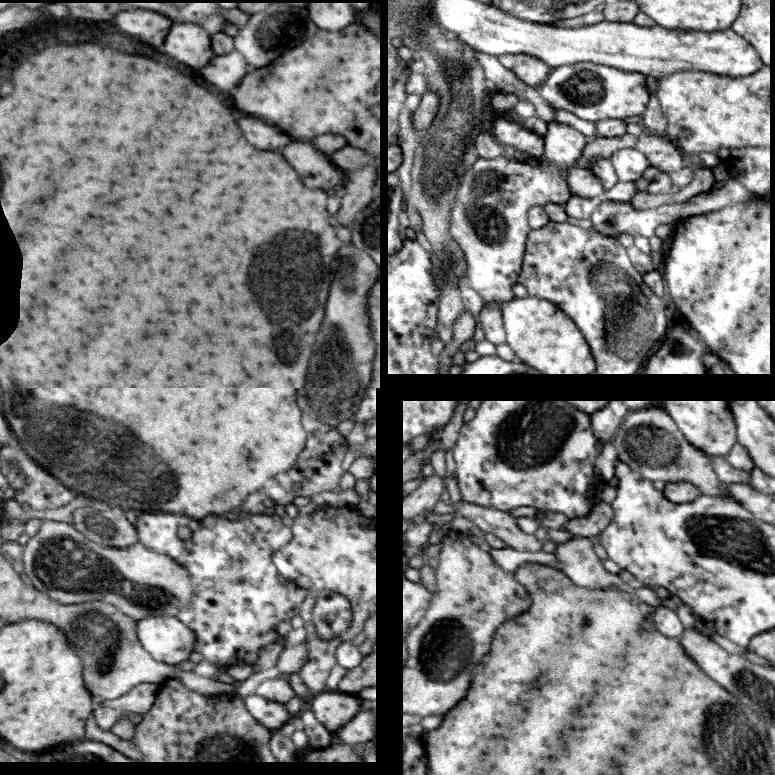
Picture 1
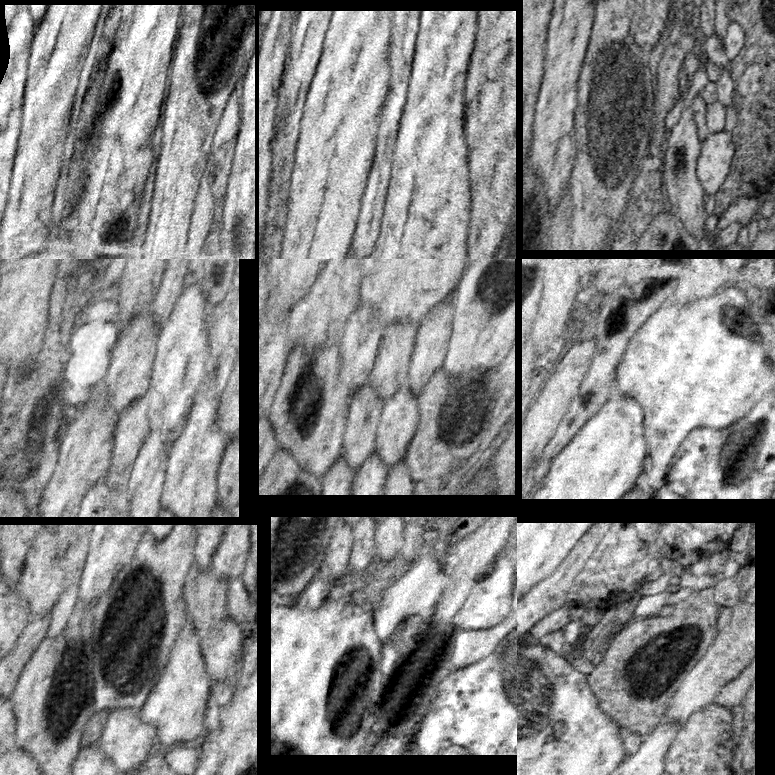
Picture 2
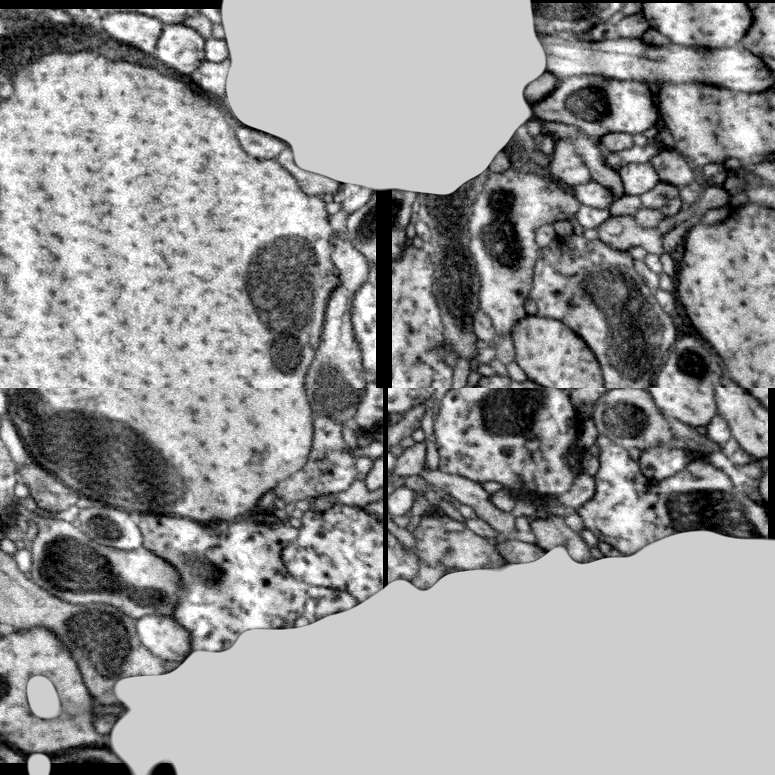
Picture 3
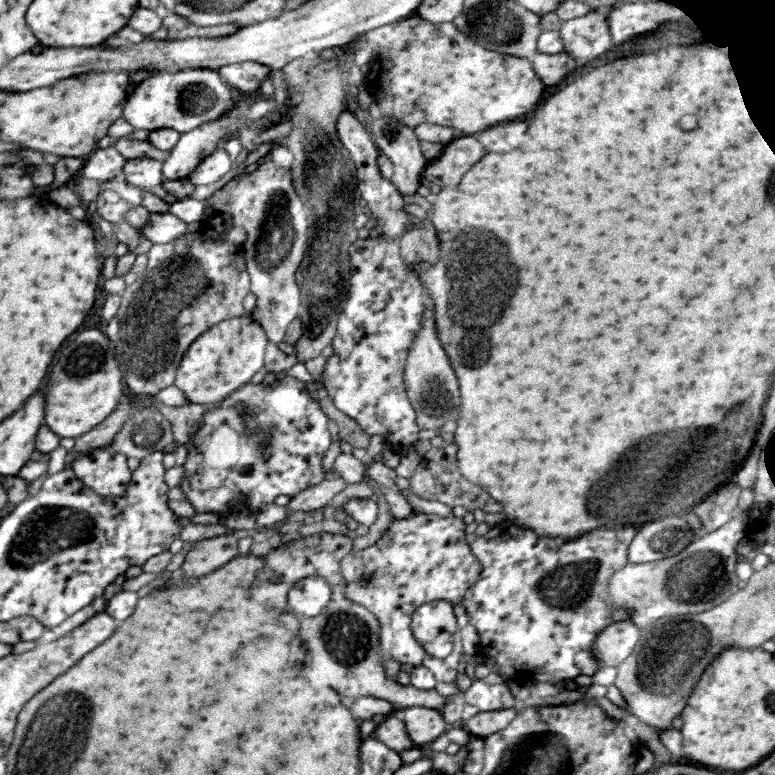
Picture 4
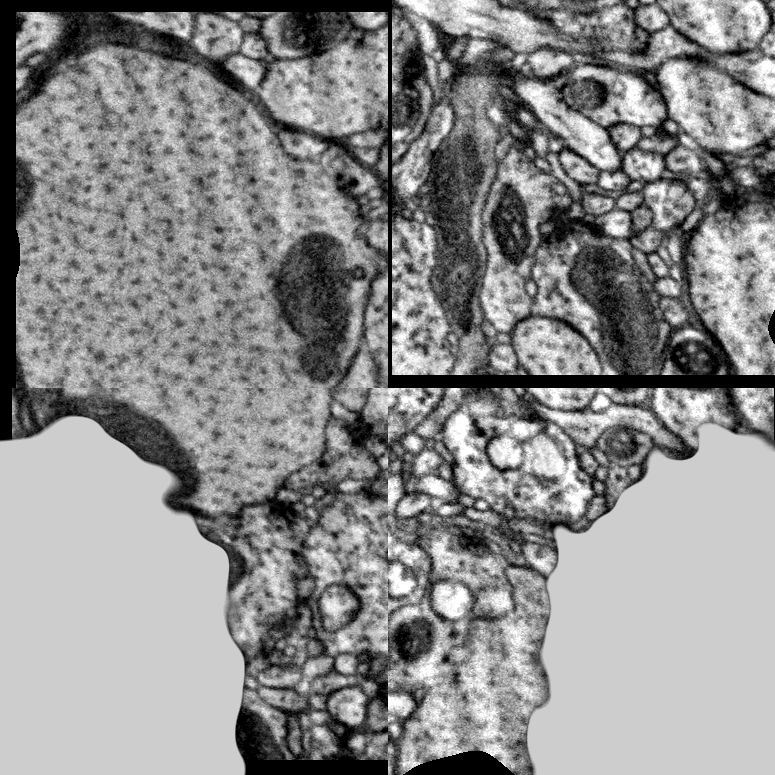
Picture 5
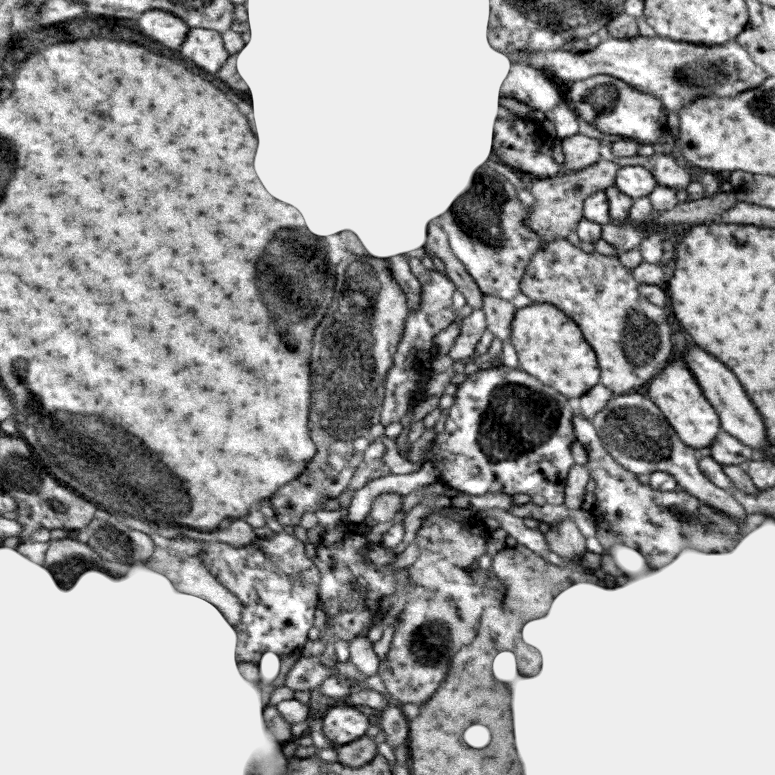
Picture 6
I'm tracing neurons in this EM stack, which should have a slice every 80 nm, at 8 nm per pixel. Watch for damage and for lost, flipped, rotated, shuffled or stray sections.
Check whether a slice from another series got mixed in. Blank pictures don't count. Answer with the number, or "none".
2

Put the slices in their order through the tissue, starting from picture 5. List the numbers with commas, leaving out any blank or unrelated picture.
5, 4, 3, 1, 6

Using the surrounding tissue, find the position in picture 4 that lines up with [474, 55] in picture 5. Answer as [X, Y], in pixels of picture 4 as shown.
[319, 65]

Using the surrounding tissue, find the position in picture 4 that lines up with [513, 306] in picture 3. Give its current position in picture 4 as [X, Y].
[265, 304]

